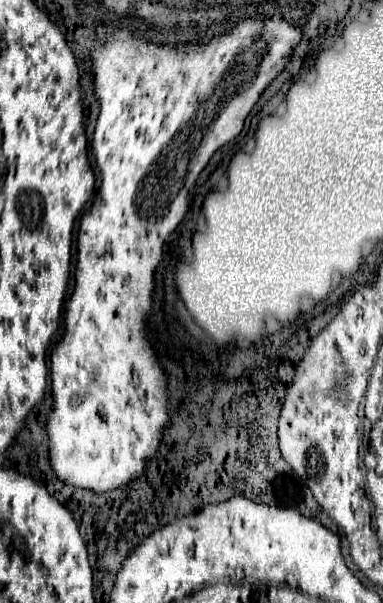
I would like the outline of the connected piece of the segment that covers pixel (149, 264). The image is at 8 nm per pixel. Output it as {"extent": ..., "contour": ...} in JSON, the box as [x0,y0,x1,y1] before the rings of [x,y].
{"extent":[48,18,300,492],"contour":[[[278,18],[272,20],[248,20],[240,22],[230,34],[224,34],[222,38],[214,38],[212,42],[204,46],[184,46],[184,48],[160,48],[146,44],[146,38],[136,40],[130,30],[98,30],[100,46],[94,50],[94,94],[100,102],[100,116],[92,140],[92,150],[96,154],[98,168],[102,172],[102,186],[98,190],[98,200],[94,200],[92,210],[84,214],[80,232],[78,232],[78,268],[76,268],[76,288],[74,294],[66,306],[66,332],[62,340],[52,348],[50,364],[52,364],[52,394],[54,394],[54,406],[48,414],[48,436],[50,436],[50,462],[56,472],[56,476],[64,482],[70,482],[78,488],[90,488],[94,492],[106,492],[120,484],[130,482],[142,472],[144,458],[152,456],[160,444],[162,428],[168,422],[168,410],[166,410],[166,376],[160,370],[154,352],[150,348],[150,336],[144,332],[144,320],[146,314],[152,308],[152,288],[154,288],[154,266],[158,266],[162,258],[162,246],[170,232],[178,226],[178,222],[184,218],[188,210],[188,192],[194,186],[198,174],[208,164],[212,154],[224,146],[226,142],[232,142],[242,126],[244,118],[250,114],[252,106],[256,104],[262,90],[278,76],[278,72],[284,68],[286,56],[292,52],[296,42],[300,40],[300,30],[292,28],[288,22],[282,22]]]}

